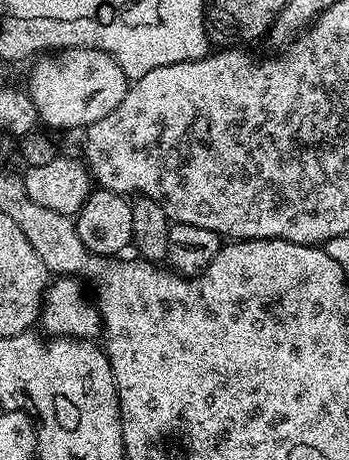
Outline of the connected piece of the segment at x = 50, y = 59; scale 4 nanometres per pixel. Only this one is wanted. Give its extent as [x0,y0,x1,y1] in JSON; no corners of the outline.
[28,49,128,130]

